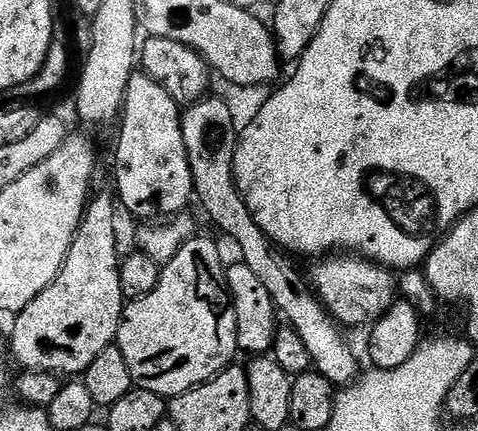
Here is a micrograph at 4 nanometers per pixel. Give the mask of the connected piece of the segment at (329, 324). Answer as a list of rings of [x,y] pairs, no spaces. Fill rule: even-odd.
[[[204,97],[183,111],[185,153],[193,173],[194,198],[197,203],[199,199],[204,213],[239,246],[238,258],[249,265],[249,270],[265,284],[269,297],[273,297],[275,310],[285,320],[286,326],[301,333],[301,341],[305,341],[305,349],[309,349],[314,370],[331,383],[346,385],[356,378],[360,370],[359,363],[350,345],[339,333],[340,326],[309,286],[304,272],[302,275],[295,268],[296,260],[282,247],[278,247],[263,232],[261,225],[257,225],[257,221],[253,221],[253,213],[249,213],[239,186],[235,184],[235,150],[239,144],[240,132],[235,131],[232,116],[223,98],[211,98]]]

